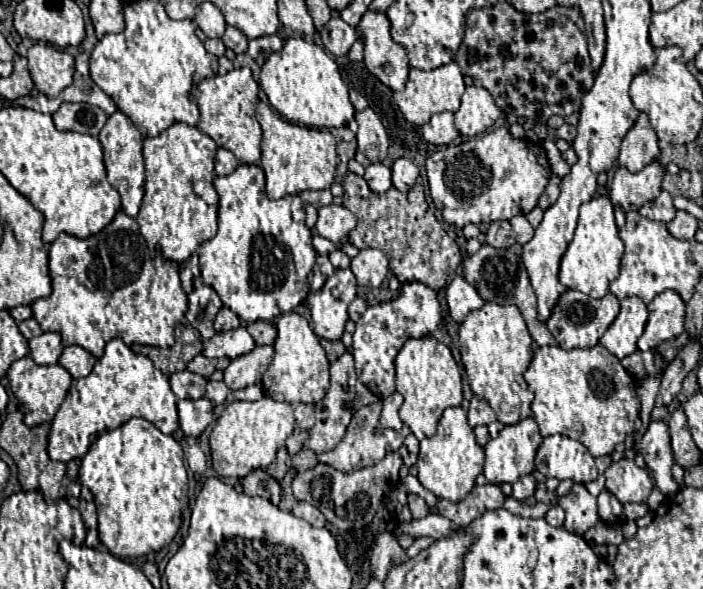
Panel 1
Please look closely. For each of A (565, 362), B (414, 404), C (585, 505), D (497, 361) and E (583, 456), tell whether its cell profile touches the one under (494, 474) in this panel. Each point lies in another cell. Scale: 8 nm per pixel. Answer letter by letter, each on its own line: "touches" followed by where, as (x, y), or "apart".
A: touches (537, 426)
B: apart
C: apart
D: touches (519, 421)
E: touches (535, 453)

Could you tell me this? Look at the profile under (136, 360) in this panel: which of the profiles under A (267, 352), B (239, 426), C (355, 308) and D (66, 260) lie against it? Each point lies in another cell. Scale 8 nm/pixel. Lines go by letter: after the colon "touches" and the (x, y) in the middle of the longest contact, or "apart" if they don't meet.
A: apart
B: apart
C: apart
D: touches (111, 339)

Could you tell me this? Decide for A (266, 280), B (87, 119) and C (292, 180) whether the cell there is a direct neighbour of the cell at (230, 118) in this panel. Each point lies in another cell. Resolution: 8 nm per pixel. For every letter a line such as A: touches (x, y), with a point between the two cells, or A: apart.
A: touches (249, 164)
B: apart
C: touches (261, 131)

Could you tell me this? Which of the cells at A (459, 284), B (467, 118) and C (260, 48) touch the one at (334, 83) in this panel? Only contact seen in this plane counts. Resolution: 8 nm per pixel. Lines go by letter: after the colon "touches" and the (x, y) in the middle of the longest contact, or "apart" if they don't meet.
A: apart
B: apart
C: touches (273, 52)

